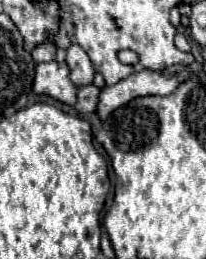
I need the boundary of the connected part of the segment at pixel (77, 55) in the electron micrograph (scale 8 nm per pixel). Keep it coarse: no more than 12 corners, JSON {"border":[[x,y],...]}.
{"border":[[81,46],[67,50],[67,66],[75,86],[93,80],[93,64]]}

